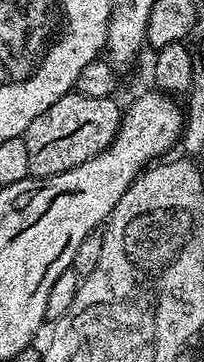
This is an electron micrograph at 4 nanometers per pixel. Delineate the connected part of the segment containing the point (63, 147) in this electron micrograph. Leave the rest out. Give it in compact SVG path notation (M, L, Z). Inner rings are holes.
M74 90L62 96L45 114L33 118L22 138L29 149L29 170L35 178L56 176L65 170L73 170L81 166L81 162L89 162L97 154L101 154L111 143L119 129L121 104L115 98L89 98Z

